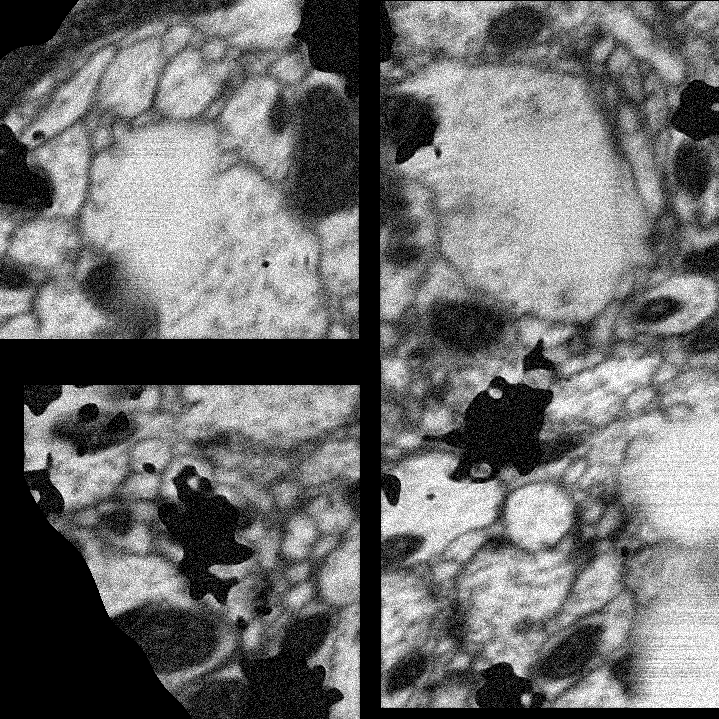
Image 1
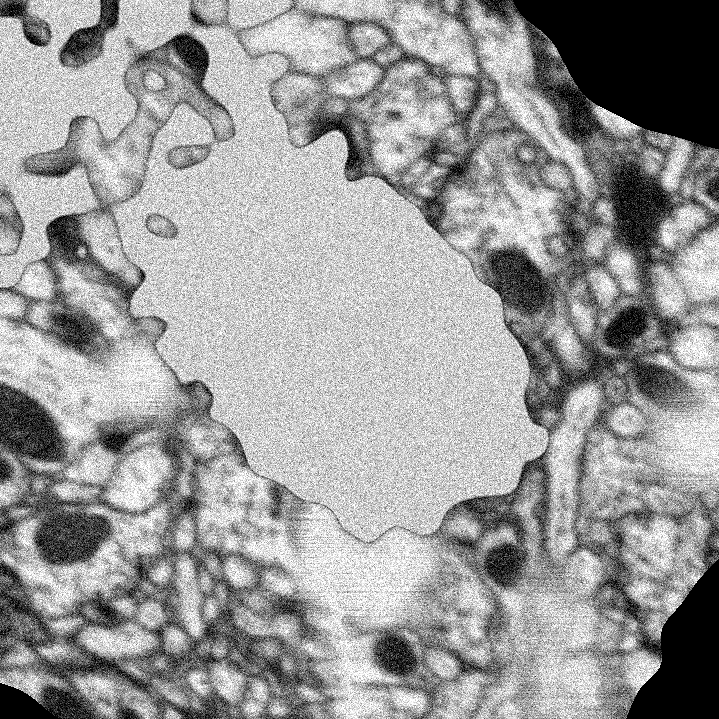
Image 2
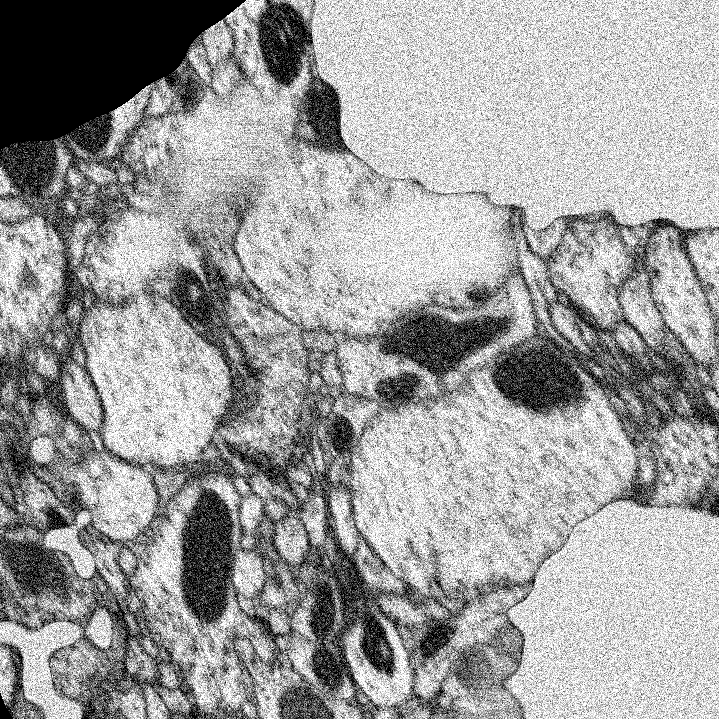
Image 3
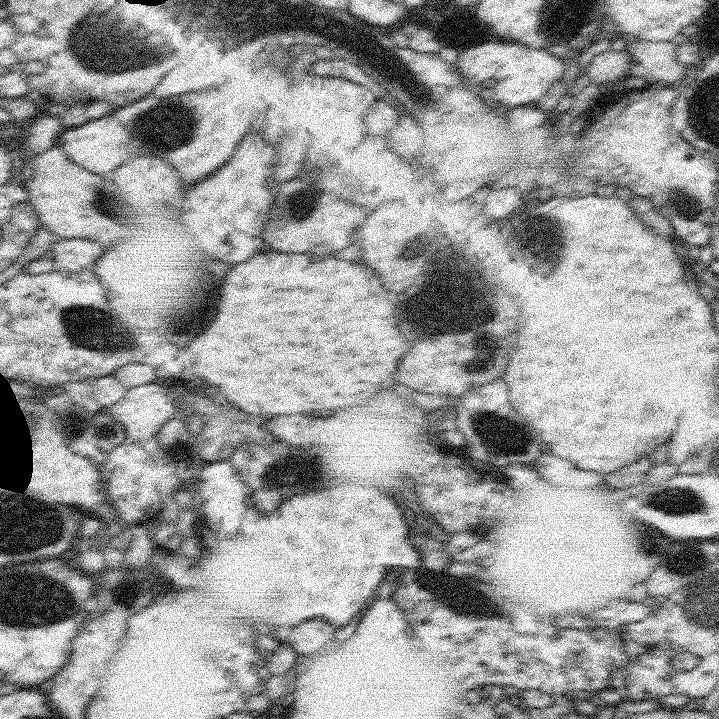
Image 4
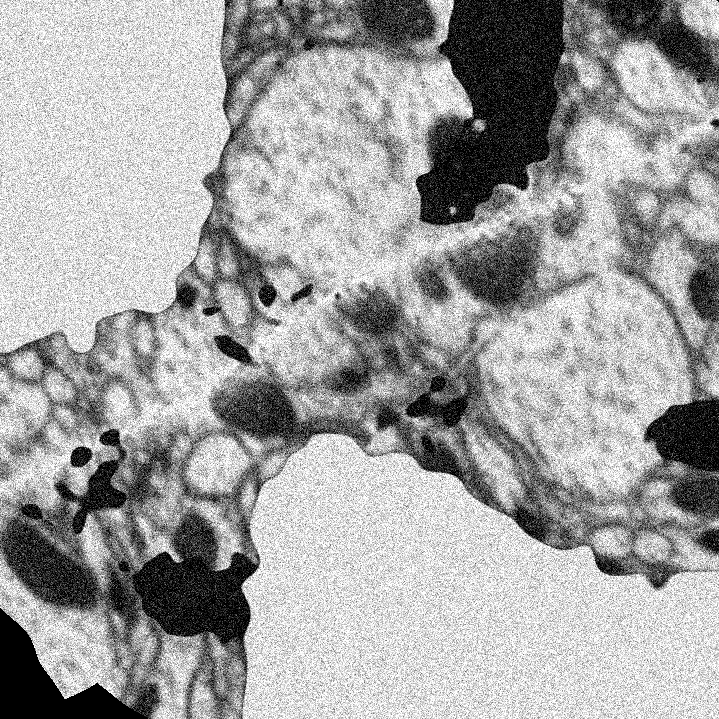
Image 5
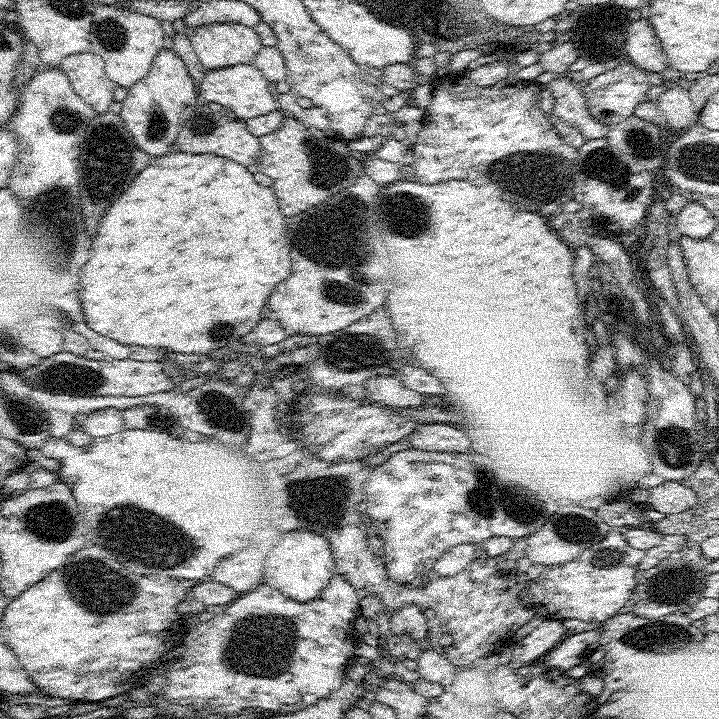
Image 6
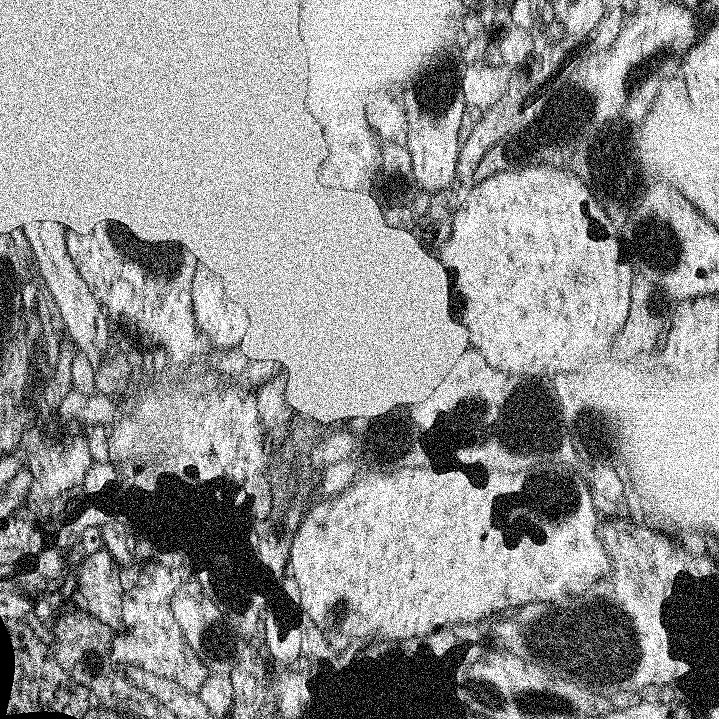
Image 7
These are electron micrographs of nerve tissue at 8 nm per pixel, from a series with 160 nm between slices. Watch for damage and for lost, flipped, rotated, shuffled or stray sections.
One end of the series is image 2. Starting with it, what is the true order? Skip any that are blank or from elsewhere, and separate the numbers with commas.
2, 7, 6, 5, 1, 4, 3

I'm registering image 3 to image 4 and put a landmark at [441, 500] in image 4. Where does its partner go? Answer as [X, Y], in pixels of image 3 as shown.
[263, 415]

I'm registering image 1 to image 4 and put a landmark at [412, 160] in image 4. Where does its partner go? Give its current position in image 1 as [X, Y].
[225, 47]

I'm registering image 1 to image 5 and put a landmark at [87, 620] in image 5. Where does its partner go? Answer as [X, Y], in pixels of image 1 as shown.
[603, 686]

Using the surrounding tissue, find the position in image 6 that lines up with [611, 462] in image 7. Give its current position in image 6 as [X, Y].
[358, 158]

